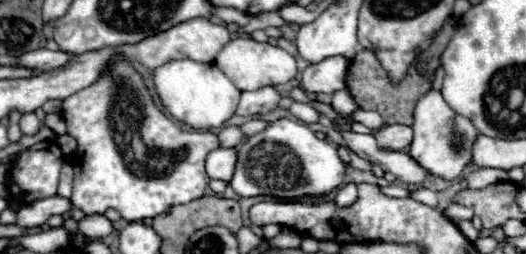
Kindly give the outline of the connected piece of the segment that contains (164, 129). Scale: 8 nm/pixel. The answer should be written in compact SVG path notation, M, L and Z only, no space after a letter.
M118 58L112 62L98 82L66 98L62 104L62 118L66 120L68 134L78 140L78 150L72 156L74 166L74 190L72 204L84 214L104 214L108 208L120 212L128 222L154 218L174 204L186 204L204 196L208 176L204 160L208 152L220 146L214 132L186 132L176 120L164 114L150 98L140 74L134 66Z

